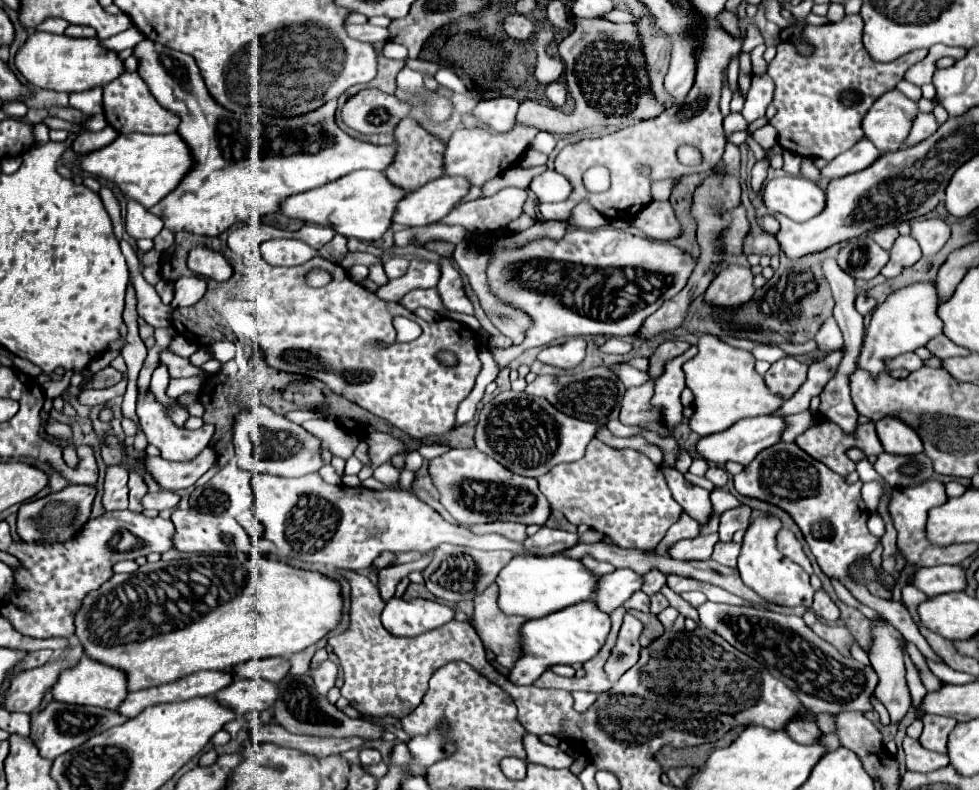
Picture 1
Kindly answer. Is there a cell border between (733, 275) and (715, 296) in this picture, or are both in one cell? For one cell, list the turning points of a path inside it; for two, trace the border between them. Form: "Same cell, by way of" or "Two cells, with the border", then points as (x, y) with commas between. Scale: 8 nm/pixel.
Same cell, by way of (718, 282)

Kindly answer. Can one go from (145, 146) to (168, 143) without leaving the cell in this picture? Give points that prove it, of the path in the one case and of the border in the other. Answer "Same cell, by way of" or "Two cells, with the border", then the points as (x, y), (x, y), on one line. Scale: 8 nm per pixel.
Same cell, by way of (156, 144)

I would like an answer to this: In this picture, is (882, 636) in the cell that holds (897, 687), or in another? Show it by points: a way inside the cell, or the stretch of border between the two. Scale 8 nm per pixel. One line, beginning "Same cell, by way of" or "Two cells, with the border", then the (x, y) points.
Same cell, by way of (892, 662)

